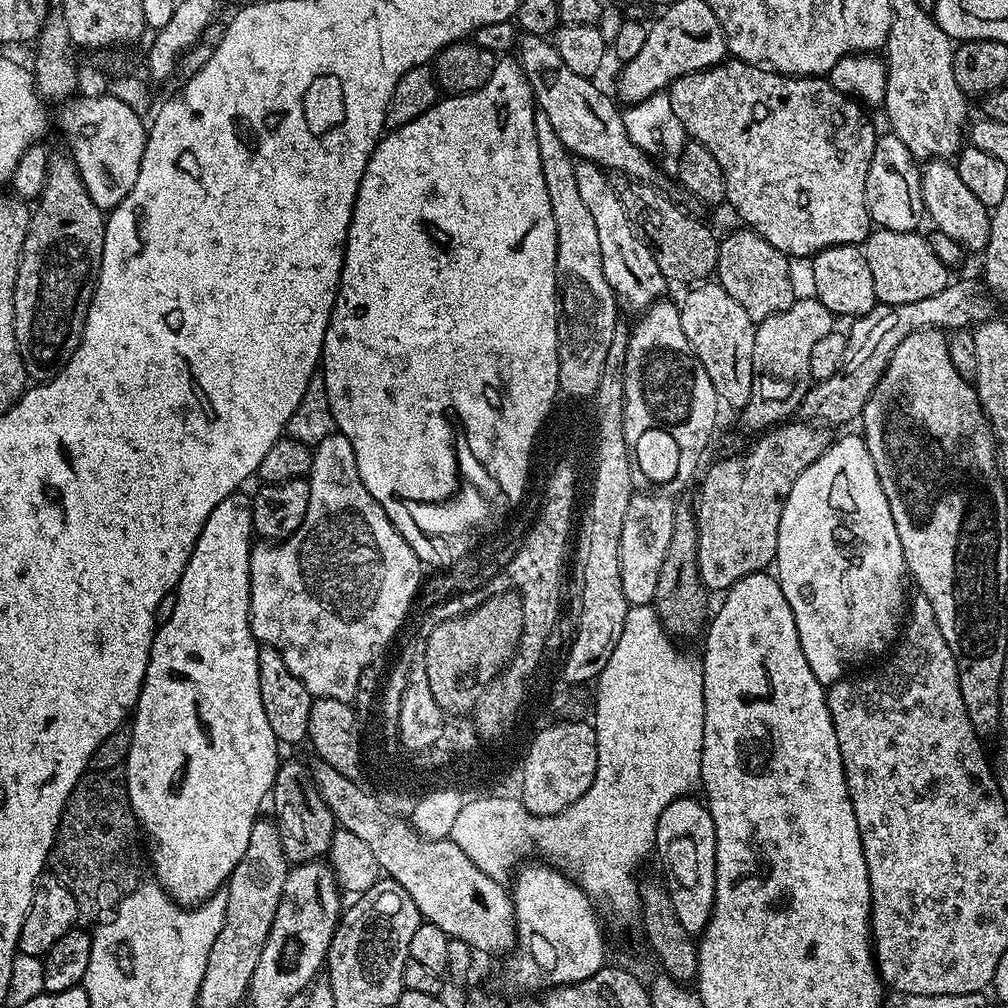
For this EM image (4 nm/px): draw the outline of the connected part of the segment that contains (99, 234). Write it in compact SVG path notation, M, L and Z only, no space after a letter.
M64 150L53 151L46 165L44 189L34 204L34 215L26 234L14 286L14 330L24 368L33 381L43 382L58 375L82 338L86 314L102 266L105 219L105 213L90 198L71 155Z

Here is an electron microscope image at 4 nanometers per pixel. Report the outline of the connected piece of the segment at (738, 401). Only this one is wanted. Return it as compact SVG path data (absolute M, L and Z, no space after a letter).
M700 282L689 288L692 289L685 294L684 300L679 301L682 330L706 374L710 374L717 397L723 403L725 400L733 410L739 410L752 396L756 324L719 282Z

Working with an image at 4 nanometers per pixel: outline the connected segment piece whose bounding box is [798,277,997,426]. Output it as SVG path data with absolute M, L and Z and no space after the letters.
M976 277L976 279L964 278L958 281L955 279L942 290L938 290L934 298L922 298L922 302L901 304L878 302L866 315L855 317L851 321L852 329L847 329L846 332L848 349L842 366L836 371L834 378L826 378L809 387L804 396L804 403L798 409L799 415L824 426L848 424L855 416L857 419L863 413L874 386L878 386L902 338L923 328L964 330L973 322L993 319L997 315L994 299L996 298L989 289Z

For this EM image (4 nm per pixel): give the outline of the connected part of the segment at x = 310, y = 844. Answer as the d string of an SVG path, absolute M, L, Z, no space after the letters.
M288 759L281 763L270 793L270 808L271 804L276 811L274 819L282 838L282 850L289 865L309 864L312 860L327 857L328 847L338 825L336 819L332 817L330 806L326 804L322 794L318 794L309 765L304 765L300 760Z

